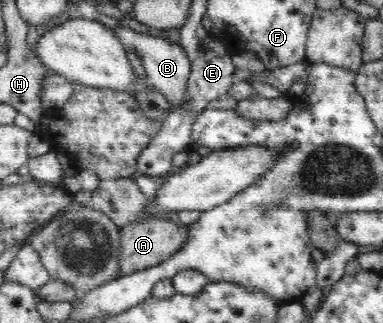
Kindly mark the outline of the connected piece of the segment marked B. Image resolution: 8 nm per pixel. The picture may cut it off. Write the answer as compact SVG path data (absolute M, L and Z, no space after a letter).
M128 27L111 29L123 43L125 49L133 49L141 55L147 79L165 98L173 104L173 108L182 108L187 102L187 80L191 72L188 54L180 45L169 43L161 37L153 37L144 33L137 33Z

